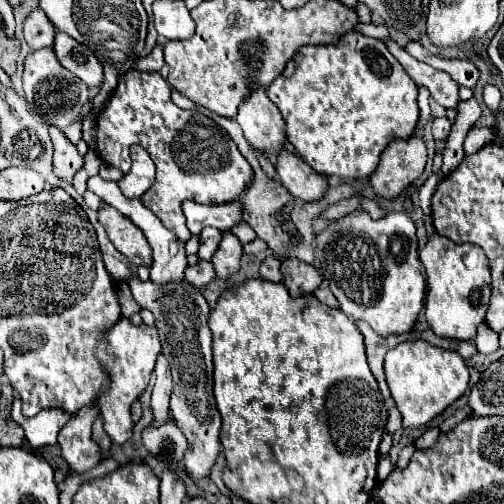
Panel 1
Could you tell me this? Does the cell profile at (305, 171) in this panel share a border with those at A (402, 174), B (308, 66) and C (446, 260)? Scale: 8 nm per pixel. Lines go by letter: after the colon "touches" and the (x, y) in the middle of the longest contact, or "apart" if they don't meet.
A: apart
B: touches (310, 165)
C: apart

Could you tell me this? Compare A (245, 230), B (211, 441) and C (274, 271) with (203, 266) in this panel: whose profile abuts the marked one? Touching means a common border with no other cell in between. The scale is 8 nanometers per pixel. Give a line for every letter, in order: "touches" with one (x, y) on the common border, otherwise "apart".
A: apart
B: touches (192, 284)
C: apart

